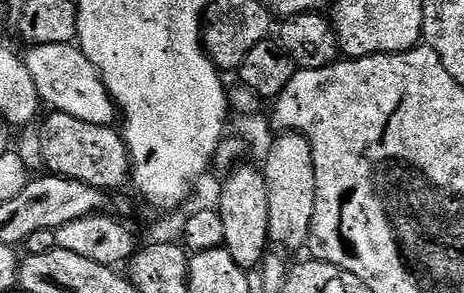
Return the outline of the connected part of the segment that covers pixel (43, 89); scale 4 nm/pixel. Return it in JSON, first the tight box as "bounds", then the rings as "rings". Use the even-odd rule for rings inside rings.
{"bounds":[23,44,116,125],"rings":[[[68,44],[33,45],[23,57],[38,90],[39,99],[46,105],[50,104],[61,115],[75,116],[86,120],[89,124],[113,125],[116,120],[116,105],[110,98],[105,82],[98,74],[94,63],[84,53],[81,47]]]}

